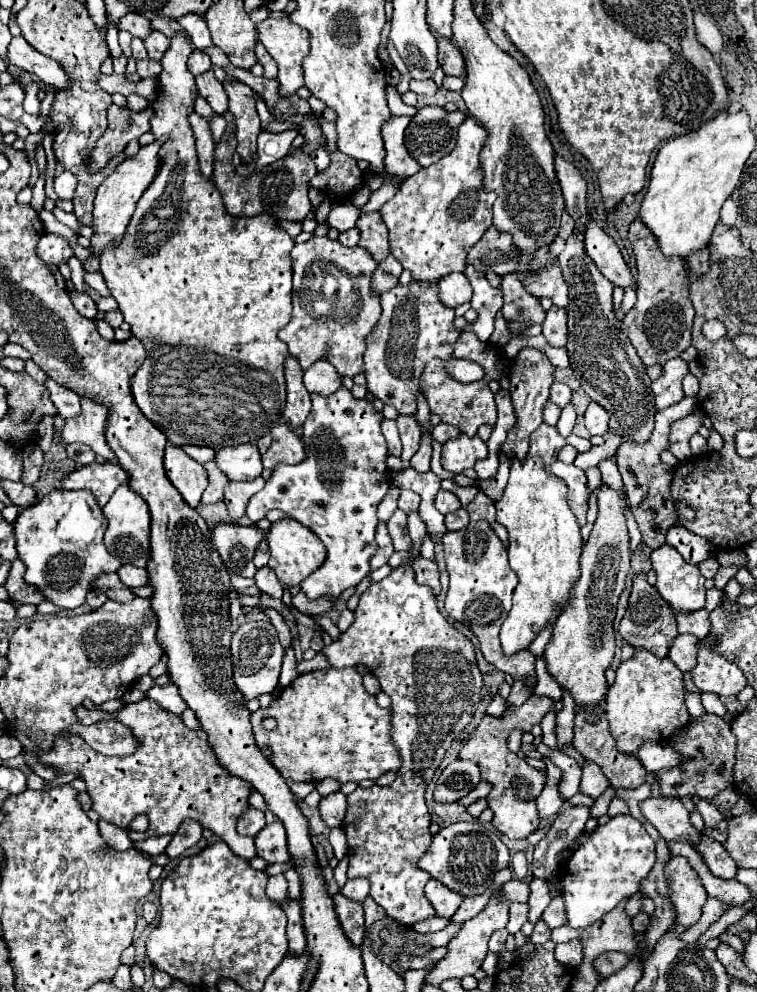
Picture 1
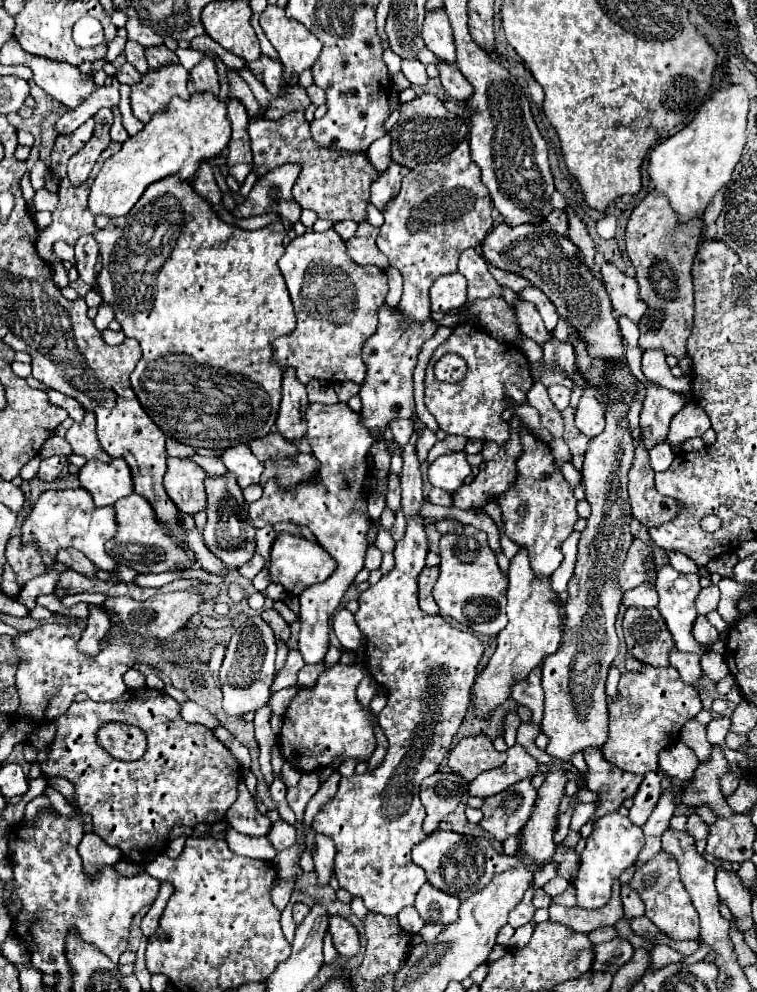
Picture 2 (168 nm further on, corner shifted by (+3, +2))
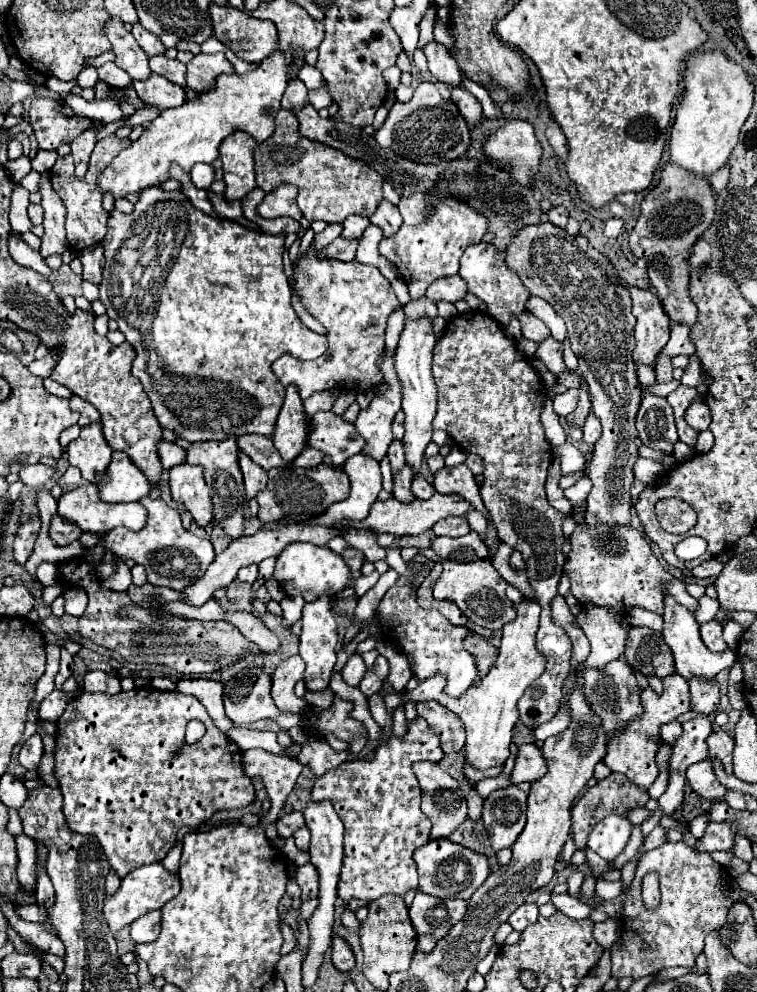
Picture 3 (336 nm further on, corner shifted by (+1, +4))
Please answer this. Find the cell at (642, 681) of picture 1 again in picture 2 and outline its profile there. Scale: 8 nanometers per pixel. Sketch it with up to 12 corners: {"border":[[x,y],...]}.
{"border":[[675,668],[621,676],[603,758],[645,776],[701,710]]}

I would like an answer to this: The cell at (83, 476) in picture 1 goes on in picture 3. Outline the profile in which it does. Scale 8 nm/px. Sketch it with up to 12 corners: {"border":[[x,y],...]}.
{"border":[[113,452],[107,480],[95,486],[103,502],[137,502],[151,494],[125,452]]}

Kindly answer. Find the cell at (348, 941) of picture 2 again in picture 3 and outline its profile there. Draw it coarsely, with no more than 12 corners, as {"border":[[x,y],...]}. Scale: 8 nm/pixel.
{"border":[[333,934],[333,964],[339,972],[355,968],[347,940]]}

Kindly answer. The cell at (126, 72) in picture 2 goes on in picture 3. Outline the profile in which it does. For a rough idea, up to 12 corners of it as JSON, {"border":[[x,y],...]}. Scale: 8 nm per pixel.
{"border":[[113,62],[99,68],[109,86],[129,86],[133,78]]}

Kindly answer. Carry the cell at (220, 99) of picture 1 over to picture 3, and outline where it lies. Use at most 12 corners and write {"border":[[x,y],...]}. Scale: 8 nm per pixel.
{"border":[[197,54],[187,64],[187,88],[205,92],[219,74],[233,74],[223,54]]}

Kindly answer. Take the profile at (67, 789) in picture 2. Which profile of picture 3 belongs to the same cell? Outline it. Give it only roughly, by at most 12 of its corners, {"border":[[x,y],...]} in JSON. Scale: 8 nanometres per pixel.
{"border":[[39,734],[23,742],[19,762],[39,772],[43,742]]}

